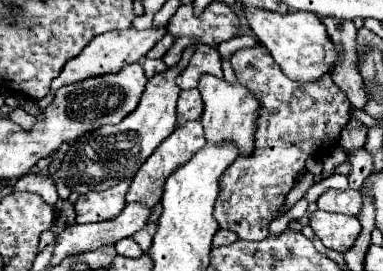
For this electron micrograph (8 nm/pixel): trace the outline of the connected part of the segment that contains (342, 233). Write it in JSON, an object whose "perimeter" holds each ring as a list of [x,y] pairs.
{"perimeter":[[[322,210],[310,214],[310,226],[322,244],[336,252],[348,252],[360,234],[358,218]]]}

